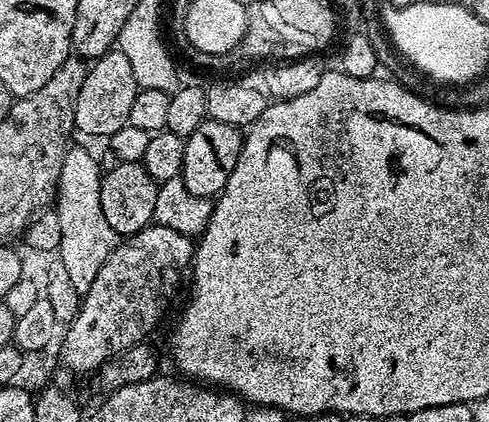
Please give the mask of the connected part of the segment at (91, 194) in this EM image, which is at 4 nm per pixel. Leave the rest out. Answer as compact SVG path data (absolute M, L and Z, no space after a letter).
M71 145L64 150L53 208L53 214L61 227L57 257L64 263L70 280L81 293L89 289L97 269L107 260L117 242L115 230L109 225L109 221L105 221L105 213L101 213L102 180L98 161L85 148Z

